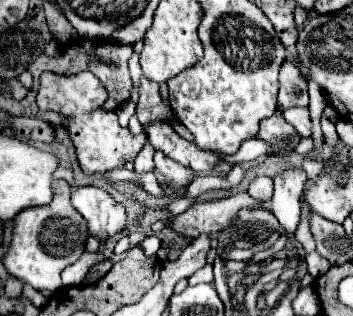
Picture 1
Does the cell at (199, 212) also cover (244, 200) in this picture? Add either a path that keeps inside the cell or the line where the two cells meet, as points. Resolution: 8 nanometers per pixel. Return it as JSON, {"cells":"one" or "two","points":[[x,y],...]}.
{"cells":"one","points":[[221,208]]}

